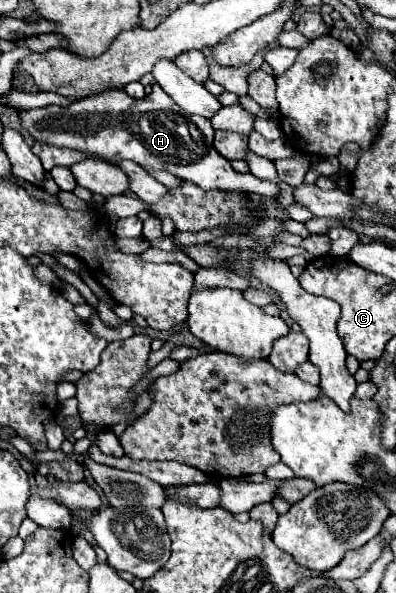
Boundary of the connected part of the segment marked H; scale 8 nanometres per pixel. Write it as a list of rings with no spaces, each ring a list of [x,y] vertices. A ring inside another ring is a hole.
[[[156,82],[152,94],[134,100],[124,90],[106,90],[98,96],[82,98],[68,108],[44,106],[22,110],[22,126],[38,140],[54,146],[90,152],[94,158],[106,162],[134,160],[144,168],[166,170],[176,178],[190,180],[202,190],[228,190],[228,192],[254,192],[260,196],[278,196],[278,186],[260,180],[254,174],[238,174],[232,170],[230,160],[224,160],[212,144],[214,128],[204,116],[188,116]]]

